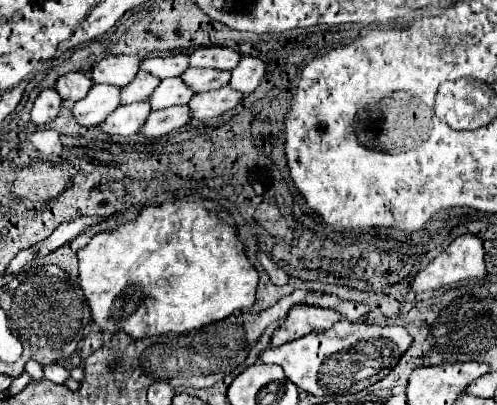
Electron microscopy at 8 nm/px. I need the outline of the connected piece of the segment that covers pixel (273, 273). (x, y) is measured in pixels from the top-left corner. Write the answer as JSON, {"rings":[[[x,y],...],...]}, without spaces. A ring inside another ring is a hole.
{"rings":[[[257,251],[257,261],[263,265],[263,269],[267,271],[269,279],[275,283],[275,285],[285,285],[289,281],[289,277],[285,275],[285,271],[281,267],[277,267],[263,251]]]}

